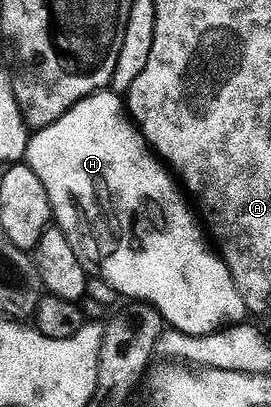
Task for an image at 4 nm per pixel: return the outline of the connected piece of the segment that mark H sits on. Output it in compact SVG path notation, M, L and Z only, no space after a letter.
M109 89L100 91L98 95L92 95L76 103L70 111L63 113L63 117L59 117L59 121L34 130L29 137L29 148L25 154L25 159L30 169L39 177L39 181L43 181L43 189L47 189L47 197L51 197L56 226L61 229L63 234L68 235L70 245L74 247L75 257L78 258L90 276L102 279L126 300L129 298L133 299L129 301L136 301L138 304L154 307L170 328L182 331L184 334L215 334L220 328L230 328L246 322L247 308L245 302L227 269L224 259L221 258L215 250L214 244L207 238L206 228L199 222L186 192L179 186L173 172L158 159L156 151L150 147L138 131L136 123L127 114L127 107L122 96L114 95L112 90Z

